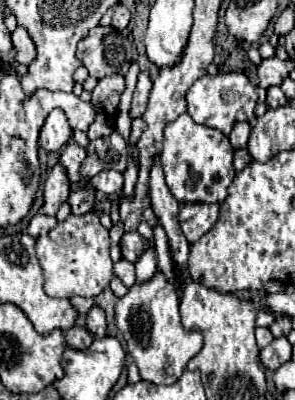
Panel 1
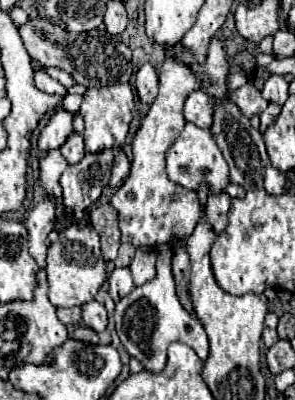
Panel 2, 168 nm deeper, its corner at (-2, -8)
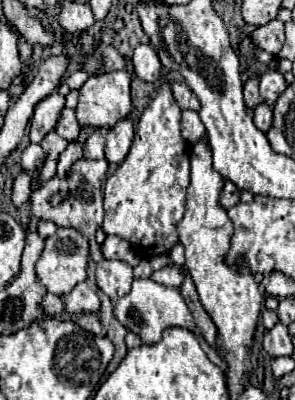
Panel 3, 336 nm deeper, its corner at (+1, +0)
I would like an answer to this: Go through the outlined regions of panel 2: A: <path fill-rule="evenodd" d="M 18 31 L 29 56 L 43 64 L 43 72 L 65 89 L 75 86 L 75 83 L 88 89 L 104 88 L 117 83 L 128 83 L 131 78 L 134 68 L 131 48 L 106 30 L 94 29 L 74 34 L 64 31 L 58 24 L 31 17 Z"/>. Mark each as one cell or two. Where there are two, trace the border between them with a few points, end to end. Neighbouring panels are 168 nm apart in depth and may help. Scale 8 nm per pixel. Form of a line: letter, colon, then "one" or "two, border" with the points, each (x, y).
A: two, border (44, 66), (59, 67), (66, 71), (76, 82)

